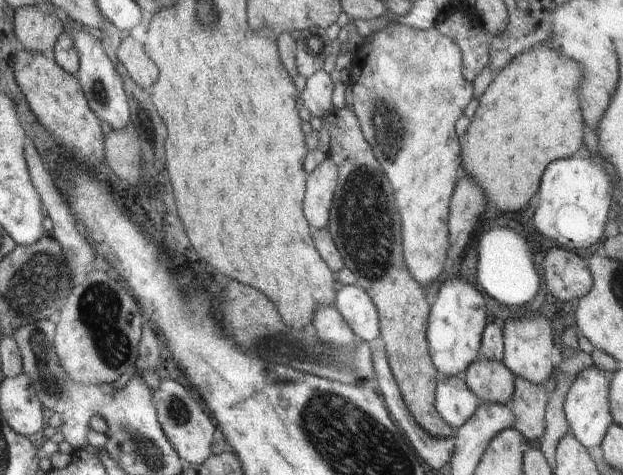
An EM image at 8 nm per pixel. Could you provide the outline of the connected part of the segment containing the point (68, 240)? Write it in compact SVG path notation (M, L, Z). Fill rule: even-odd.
M25 137L24 159L26 161L27 171L29 171L31 183L33 183L35 191L39 194L39 199L41 203L43 203L45 211L47 211L47 217L51 217L51 221L53 221L53 233L51 236L59 240L61 247L69 253L69 267L73 267L73 275L85 273L85 271L89 269L91 262L99 263L99 261L95 261L95 253L93 253L91 245L87 243L87 239L81 235L81 228L77 225L77 221L75 221L75 217L73 217L73 213L71 213L71 209L69 209L69 203L67 203L67 201L63 199L63 195L57 191L57 186L53 183L51 173L49 173L49 171L45 169L45 165L41 163L42 157L35 151L33 141L31 141L29 137Z

